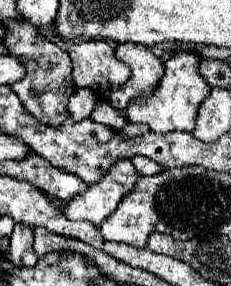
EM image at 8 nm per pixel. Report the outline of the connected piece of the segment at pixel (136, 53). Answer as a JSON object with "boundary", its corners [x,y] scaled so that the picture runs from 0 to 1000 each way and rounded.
{"boundary":[[[524,150],[498,192],[567,241],[567,262],[524,304],[489,304],[489,332],[455,339],[455,353],[550,409],[558,360],[610,332],[654,332],[680,311],[714,241],[636,164],[593,164],[584,150]]]}

